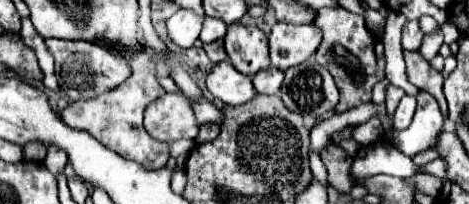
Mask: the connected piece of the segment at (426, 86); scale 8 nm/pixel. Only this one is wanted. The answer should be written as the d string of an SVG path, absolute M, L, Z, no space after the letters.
M403 50L405 54L406 72L407 78L411 84L415 84L421 90L429 92L443 114L448 114L447 102L445 102L445 96L443 96L443 74L432 68L431 64L419 54L419 52L407 52Z

